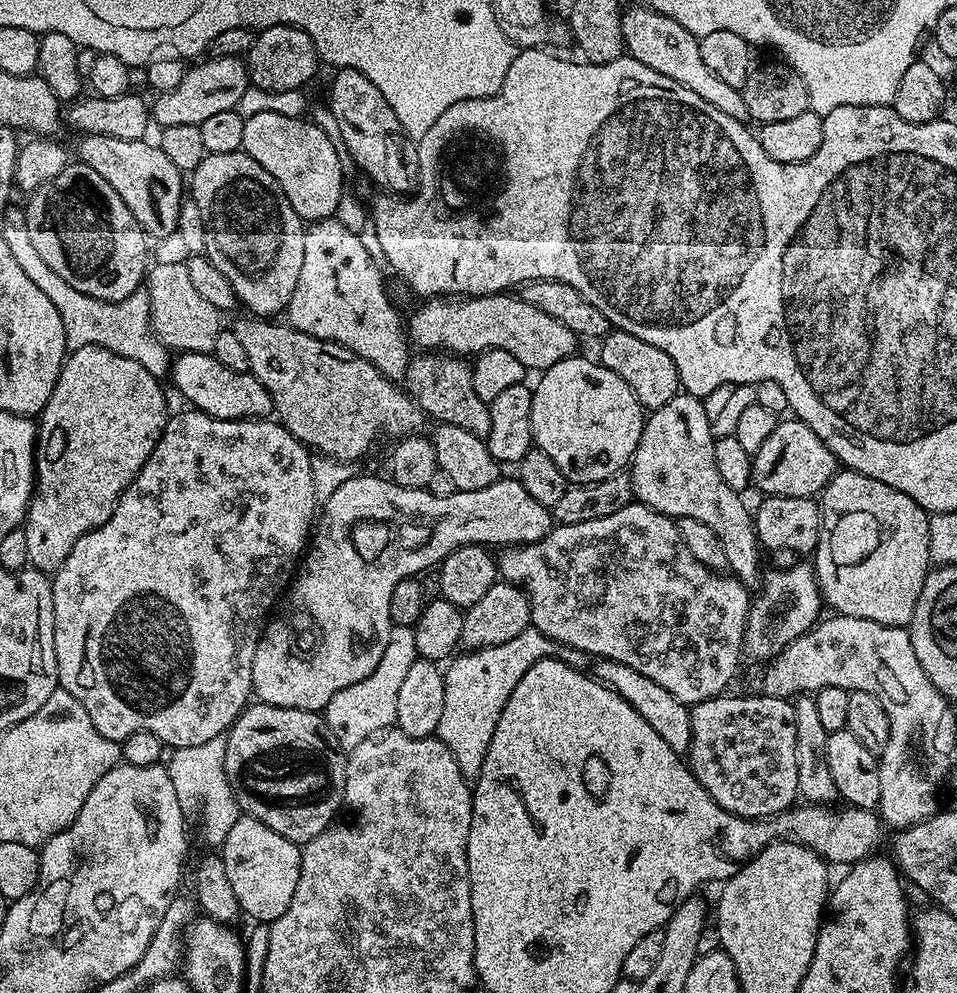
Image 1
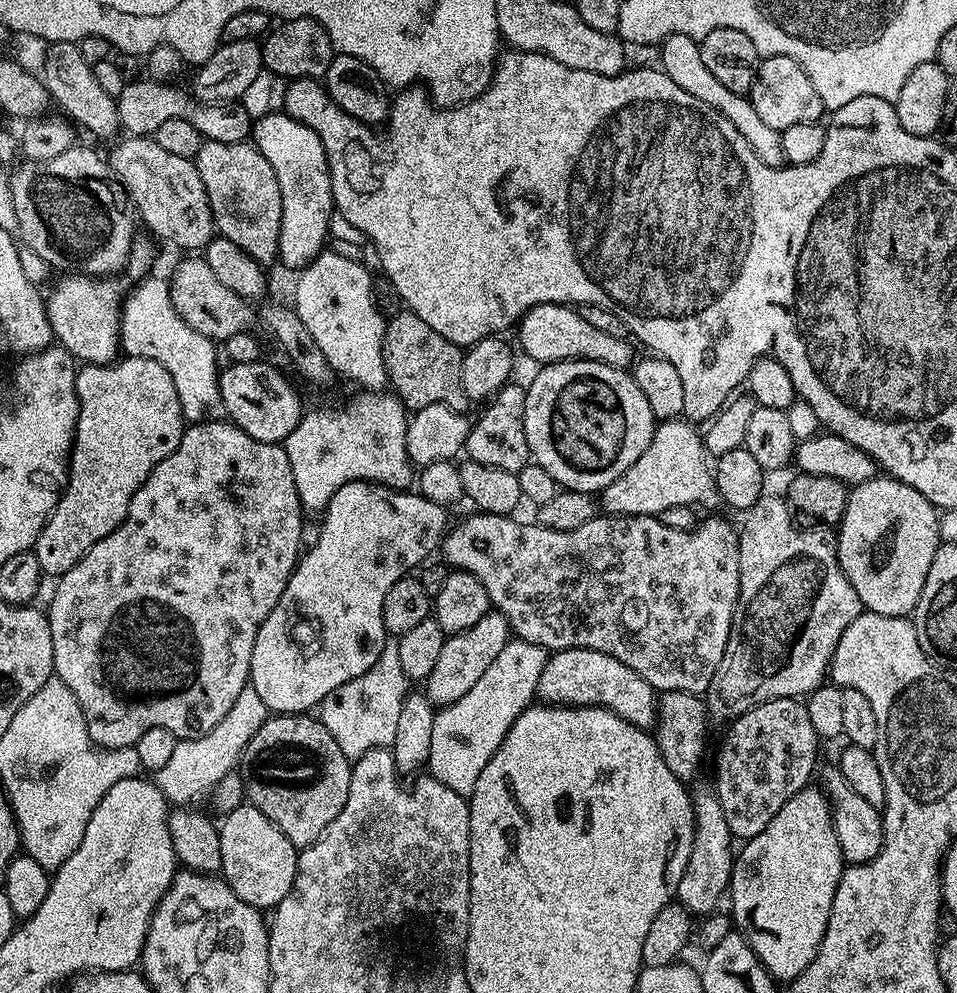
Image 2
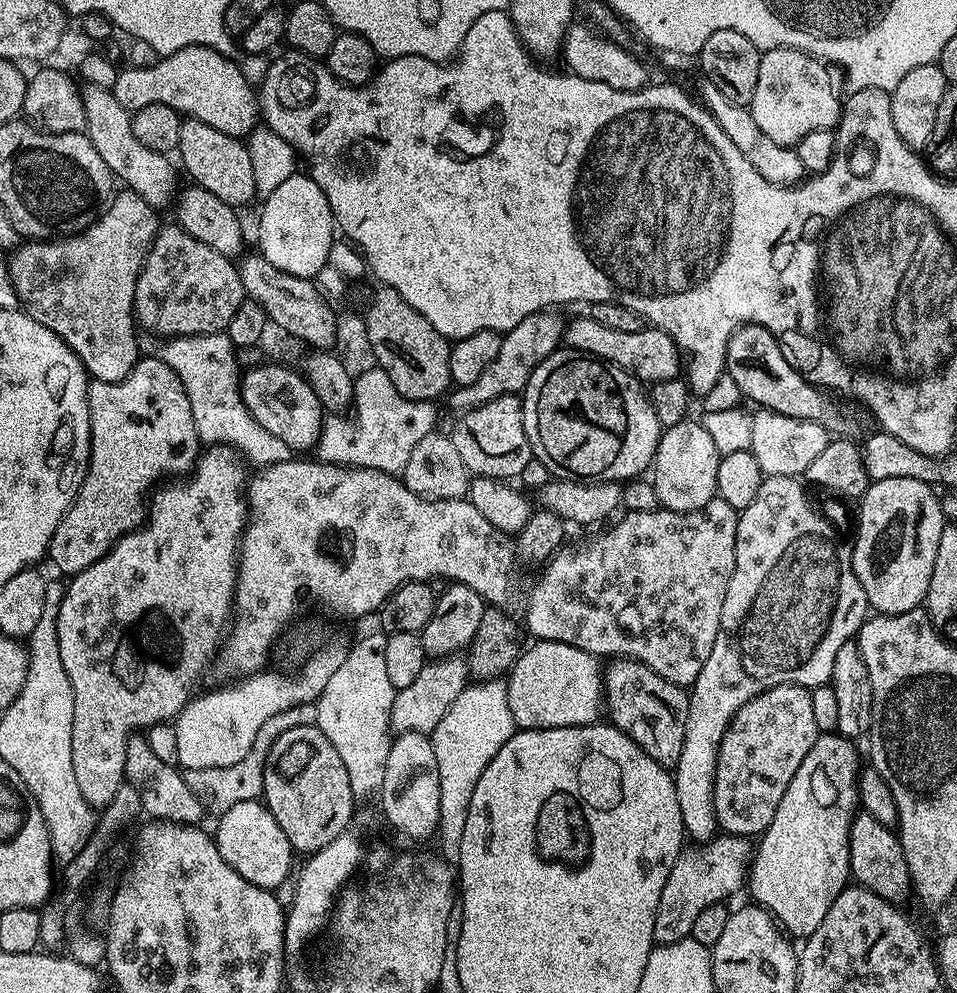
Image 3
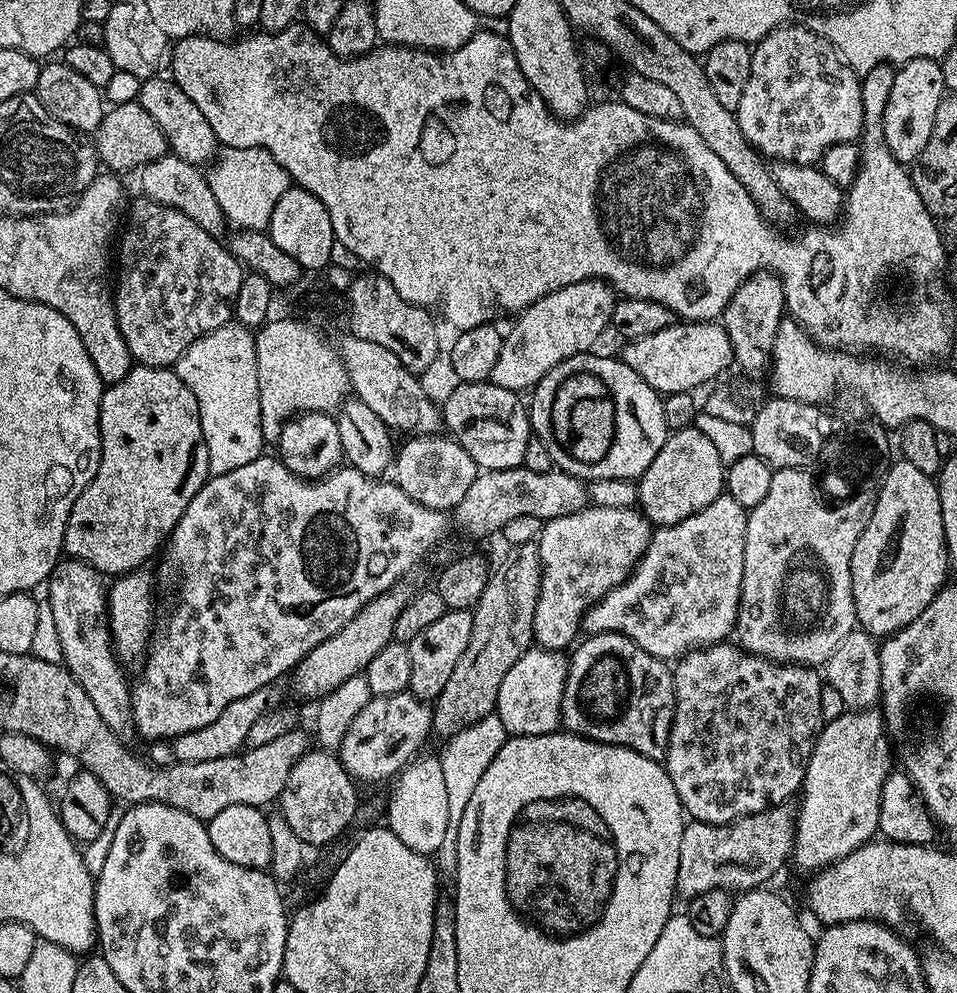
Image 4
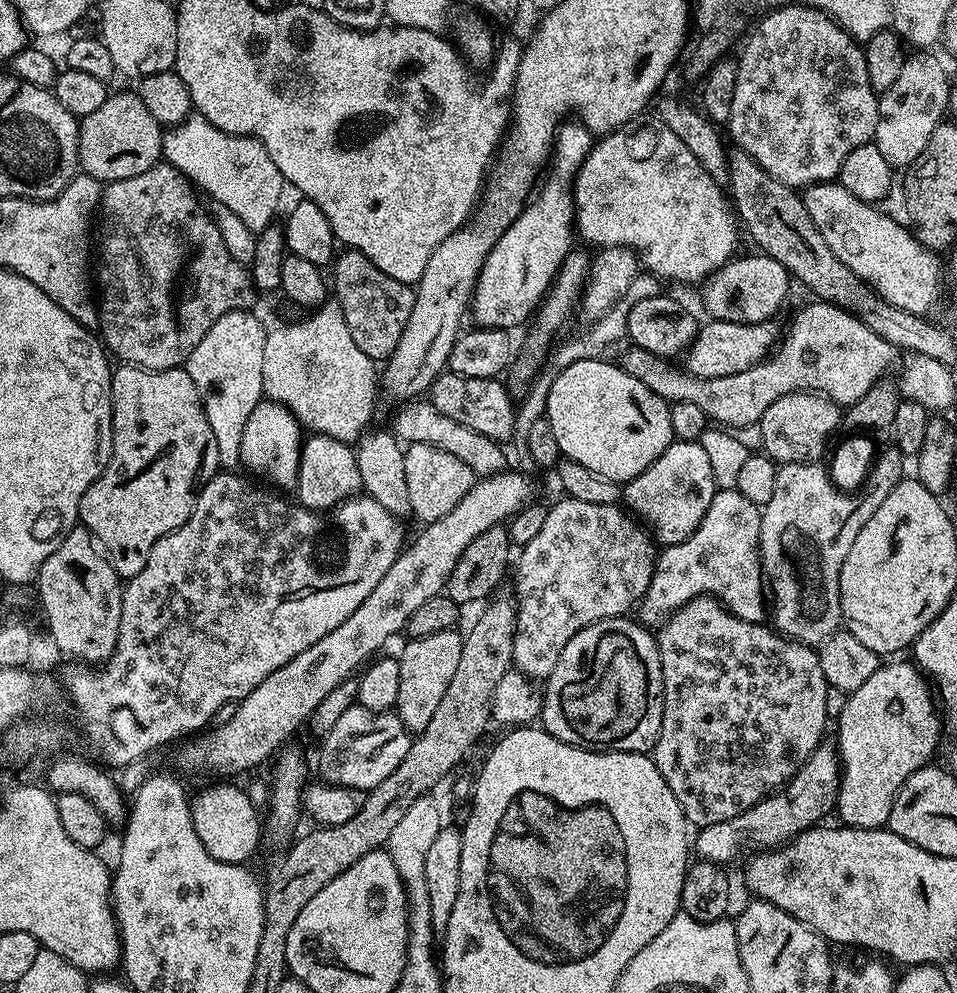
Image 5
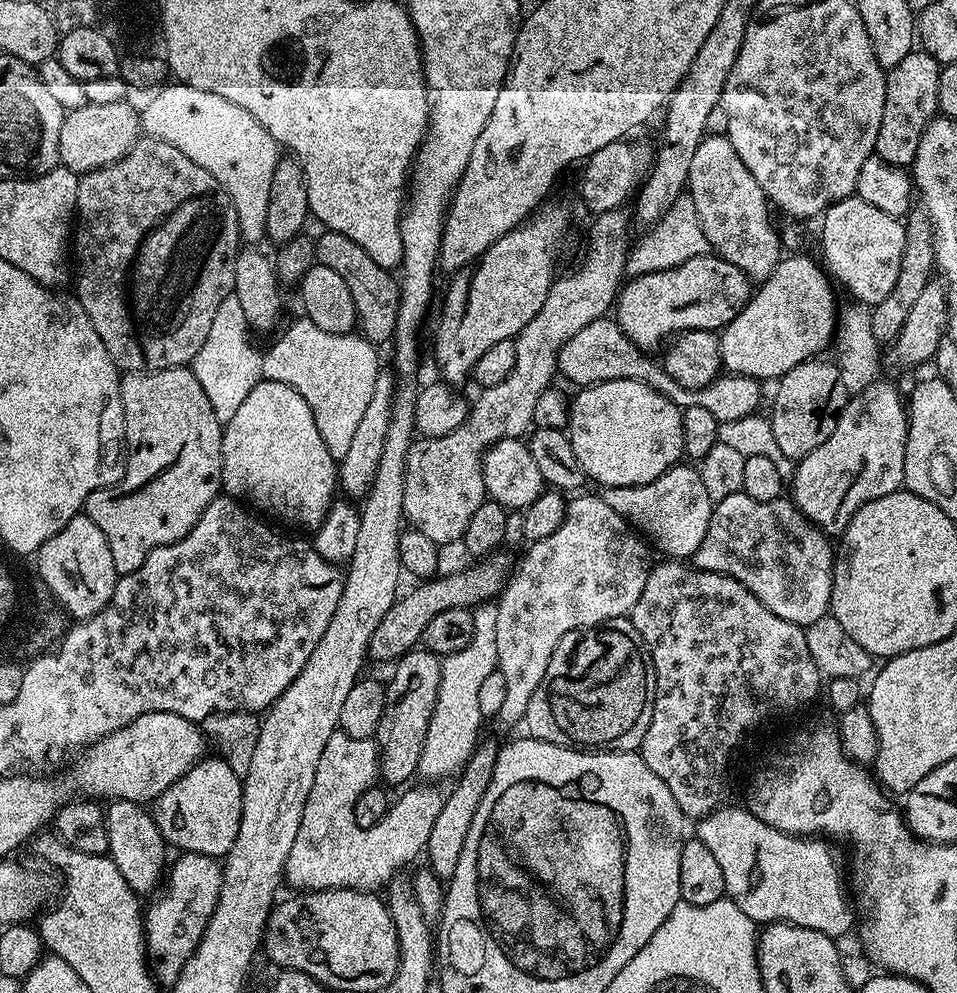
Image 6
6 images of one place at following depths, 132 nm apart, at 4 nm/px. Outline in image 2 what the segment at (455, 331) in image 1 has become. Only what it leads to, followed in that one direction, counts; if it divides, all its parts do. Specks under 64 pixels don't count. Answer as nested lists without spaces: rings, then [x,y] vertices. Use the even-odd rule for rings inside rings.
[[[535,304],[520,320],[520,348],[532,360],[537,360],[537,365],[557,364],[560,360],[589,360],[590,362],[602,362],[606,366],[627,369],[633,363],[632,348],[627,344],[624,336],[606,334],[606,330],[597,330],[590,326],[586,318],[575,308],[566,304]]]

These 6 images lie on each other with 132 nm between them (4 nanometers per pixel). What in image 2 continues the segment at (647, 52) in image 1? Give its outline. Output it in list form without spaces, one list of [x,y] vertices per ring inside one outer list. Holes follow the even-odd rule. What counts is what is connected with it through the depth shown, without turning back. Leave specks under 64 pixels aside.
[[[686,34],[665,36],[658,51],[660,51],[658,64],[664,73],[674,82],[678,82],[678,86],[682,86],[686,94],[694,94],[694,98],[706,102],[706,106],[722,114],[722,118],[734,122],[734,130],[738,130],[738,134],[746,138],[746,146],[750,146],[750,150],[754,150],[754,154],[758,154],[758,158],[766,166],[779,168],[785,163],[780,132],[774,130],[774,126],[770,126],[767,122],[762,122],[758,110],[754,110],[751,99],[745,93],[735,92],[722,86],[722,82],[718,82],[718,78],[714,78],[714,74],[706,70],[706,65],[702,63],[702,54],[697,40]]]

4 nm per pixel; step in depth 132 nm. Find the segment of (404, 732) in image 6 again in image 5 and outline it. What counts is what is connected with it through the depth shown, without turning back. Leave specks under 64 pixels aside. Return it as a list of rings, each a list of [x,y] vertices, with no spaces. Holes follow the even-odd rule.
[[[453,630],[442,634],[426,634],[426,638],[409,639],[407,643],[408,645],[398,652],[400,681],[398,702],[394,711],[409,732],[419,734],[426,730],[438,702],[442,702],[442,694],[446,694],[446,686],[450,686],[450,678],[454,678],[458,658],[462,658],[464,637],[459,631]]]

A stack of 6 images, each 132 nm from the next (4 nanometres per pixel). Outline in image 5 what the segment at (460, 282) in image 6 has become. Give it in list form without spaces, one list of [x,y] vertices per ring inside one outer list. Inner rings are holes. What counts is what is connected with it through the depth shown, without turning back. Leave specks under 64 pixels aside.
[[[572,118],[561,123],[556,129],[556,139],[554,147],[550,153],[550,168],[552,173],[548,176],[548,181],[544,185],[539,185],[531,202],[525,203],[520,217],[511,224],[498,238],[498,242],[490,250],[486,262],[476,279],[476,288],[472,292],[472,303],[470,305],[470,316],[476,319],[475,323],[481,328],[503,328],[512,330],[515,324],[520,324],[524,319],[531,317],[539,309],[547,291],[552,286],[558,270],[564,264],[568,253],[573,251],[572,236],[574,240],[574,225],[576,222],[576,198],[574,195],[574,185],[576,176],[580,172],[582,162],[590,154],[594,143],[593,133],[589,132],[585,124],[579,119]]]

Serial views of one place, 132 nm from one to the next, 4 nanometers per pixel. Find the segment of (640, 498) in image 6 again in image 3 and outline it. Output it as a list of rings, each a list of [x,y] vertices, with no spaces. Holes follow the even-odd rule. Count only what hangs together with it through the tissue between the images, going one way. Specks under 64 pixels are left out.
[[[685,418],[676,426],[665,429],[660,435],[659,446],[656,448],[652,463],[652,475],[654,476],[651,475],[650,481],[655,488],[658,503],[665,511],[698,512],[716,496],[718,462],[721,454],[701,421],[692,419]]]

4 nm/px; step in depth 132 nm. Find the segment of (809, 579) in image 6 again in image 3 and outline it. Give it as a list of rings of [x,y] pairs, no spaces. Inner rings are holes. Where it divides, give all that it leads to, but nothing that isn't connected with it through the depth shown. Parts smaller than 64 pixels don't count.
[[[715,498],[715,499],[713,499],[713,500],[711,500],[711,501],[710,501],[710,502],[709,502],[709,504],[708,504],[708,505],[706,505],[706,506],[705,506],[705,507],[704,507],[704,508],[703,508],[703,509],[701,509],[701,510],[700,510],[700,511],[698,511],[698,512],[669,512],[669,511],[665,511],[665,510],[655,510],[655,511],[653,511],[653,512],[631,512],[631,511],[629,511],[629,512],[628,512],[628,513],[627,513],[627,514],[624,514],[624,517],[622,517],[622,518],[621,518],[621,520],[620,520],[620,521],[618,521],[618,522],[617,522],[617,524],[616,524],[616,525],[614,525],[614,526],[613,526],[613,528],[608,528],[608,527],[605,527],[605,528],[604,528],[604,529],[603,529],[603,530],[600,530],[600,531],[604,531],[604,530],[605,530],[605,532],[600,532],[600,533],[598,533],[598,534],[597,534],[597,536],[592,536],[592,537],[590,537],[590,538],[589,538],[589,540],[588,540],[588,541],[586,541],[586,542],[585,542],[585,544],[576,544],[576,545],[574,545],[574,546],[573,546],[573,548],[568,548],[568,547],[569,547],[569,546],[564,546],[564,547],[561,547],[561,549],[560,549],[560,551],[559,551],[559,552],[557,552],[557,553],[556,553],[556,555],[555,555],[555,556],[553,556],[553,557],[551,557],[551,559],[549,559],[549,560],[548,560],[548,561],[547,561],[547,563],[545,563],[545,564],[544,564],[544,565],[543,565],[543,567],[541,567],[541,568],[540,568],[540,569],[539,569],[539,572],[540,572],[540,571],[541,571],[541,572],[540,572],[540,577],[538,577],[538,578],[537,578],[537,580],[536,580],[536,581],[534,581],[534,582],[533,582],[533,584],[532,584],[532,593],[530,593],[530,594],[529,594],[529,596],[528,596],[528,601],[526,601],[526,602],[525,602],[525,604],[524,604],[524,620],[523,620],[523,619],[522,619],[522,624],[523,624],[523,627],[524,627],[524,628],[525,628],[525,629],[526,629],[526,632],[527,632],[527,635],[528,635],[528,632],[529,632],[529,634],[530,634],[530,635],[532,635],[532,638],[535,638],[535,639],[536,639],[536,640],[537,640],[537,641],[539,641],[539,640],[553,640],[553,641],[554,641],[554,642],[560,642],[560,643],[569,643],[569,644],[570,644],[570,646],[576,646],[576,647],[578,647],[578,648],[579,648],[579,649],[580,649],[580,650],[584,650],[584,651],[588,651],[588,652],[589,652],[589,654],[591,654],[591,655],[592,655],[592,656],[595,656],[595,657],[597,657],[597,658],[604,658],[604,656],[608,656],[608,657],[607,657],[607,658],[623,658],[623,659],[625,659],[625,660],[637,660],[637,662],[638,662],[638,663],[639,663],[639,664],[644,664],[644,665],[645,665],[645,666],[646,666],[646,667],[647,667],[647,668],[649,668],[649,669],[650,669],[650,670],[654,670],[654,671],[655,671],[655,672],[657,672],[657,674],[658,674],[658,675],[660,675],[660,676],[661,676],[661,677],[662,677],[662,678],[666,678],[666,679],[667,679],[667,680],[669,680],[669,681],[670,681],[670,682],[674,682],[674,683],[675,683],[675,684],[678,684],[678,685],[681,685],[681,686],[691,686],[691,684],[693,684],[693,683],[694,683],[694,681],[695,681],[695,680],[696,680],[696,679],[697,679],[697,678],[698,678],[698,674],[699,674],[699,673],[700,673],[700,671],[701,671],[701,670],[702,670],[702,666],[706,666],[706,658],[710,658],[710,650],[711,650],[711,648],[712,648],[712,647],[713,647],[713,646],[714,646],[714,638],[718,638],[718,630],[719,630],[719,629],[720,629],[720,619],[721,619],[721,618],[722,618],[722,598],[726,598],[726,586],[727,586],[727,585],[728,585],[728,583],[729,583],[729,582],[730,582],[730,574],[734,574],[734,546],[735,546],[735,545],[736,545],[736,531],[737,531],[737,530],[738,530],[738,522],[739,522],[739,521],[740,521],[740,518],[739,518],[739,515],[738,515],[738,512],[737,512],[737,509],[734,509],[734,508],[732,508],[732,507],[731,507],[731,506],[730,506],[730,502],[722,502],[722,501],[721,501],[721,500],[719,500],[719,498]]]

